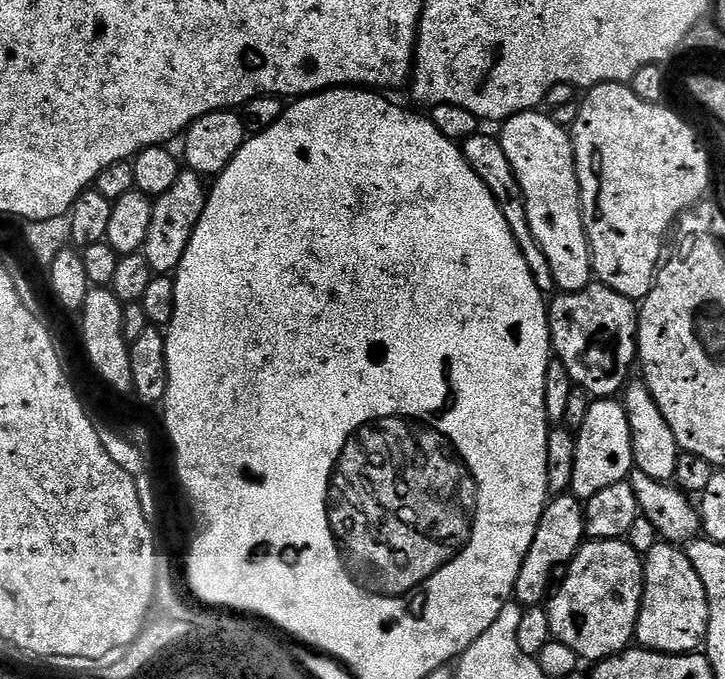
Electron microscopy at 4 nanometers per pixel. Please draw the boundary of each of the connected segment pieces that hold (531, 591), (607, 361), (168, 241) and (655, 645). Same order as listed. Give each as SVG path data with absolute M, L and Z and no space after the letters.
M556 494L549 499L544 505L544 513L538 522L538 530L534 534L534 542L530 542L530 550L526 554L526 558L522 562L522 570L518 570L518 582L514 593L515 603L524 608L534 608L543 605L549 599L550 587L548 583L552 580L552 575L555 574L556 568L563 569L571 564L576 552L581 544L585 543L586 537L584 534L584 504L577 500L571 494Z
M599 282L556 298L548 304L548 329L555 359L566 366L573 385L585 388L589 396L615 397L629 383L628 371L638 360L637 305Z
M191 170L180 171L178 182L174 182L174 186L166 190L166 194L155 197L150 218L150 234L146 234L146 242L142 249L153 273L175 273L182 262L182 254L186 254L186 246L190 246L190 238L194 238L194 230L202 218L202 210L207 201L205 177Z
M658 542L654 550L646 553L644 560L644 597L640 603L640 617L636 623L635 639L639 647L654 652L687 654L697 651L705 643L707 634L707 596L702 580L691 565L687 551L681 550L675 543Z

